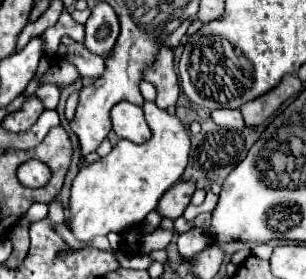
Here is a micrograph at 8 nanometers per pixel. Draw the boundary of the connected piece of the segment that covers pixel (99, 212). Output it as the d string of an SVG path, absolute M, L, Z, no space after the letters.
M145 101L141 109L145 119L149 119L151 139L141 145L119 141L107 157L83 167L73 181L67 213L71 231L81 241L89 241L91 237L107 235L111 231L123 233L127 227L141 223L147 213L157 207L161 195L181 179L187 167L191 139L181 119L177 115L169 115L151 101Z

